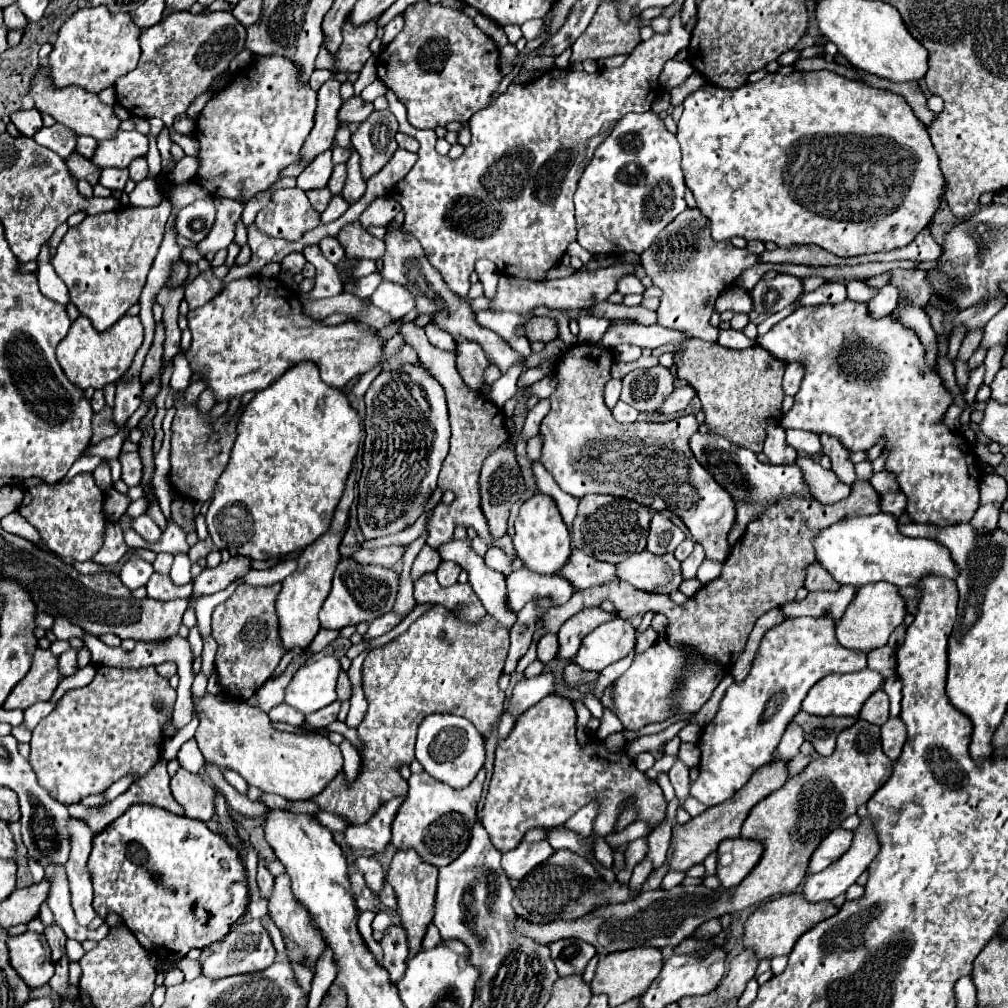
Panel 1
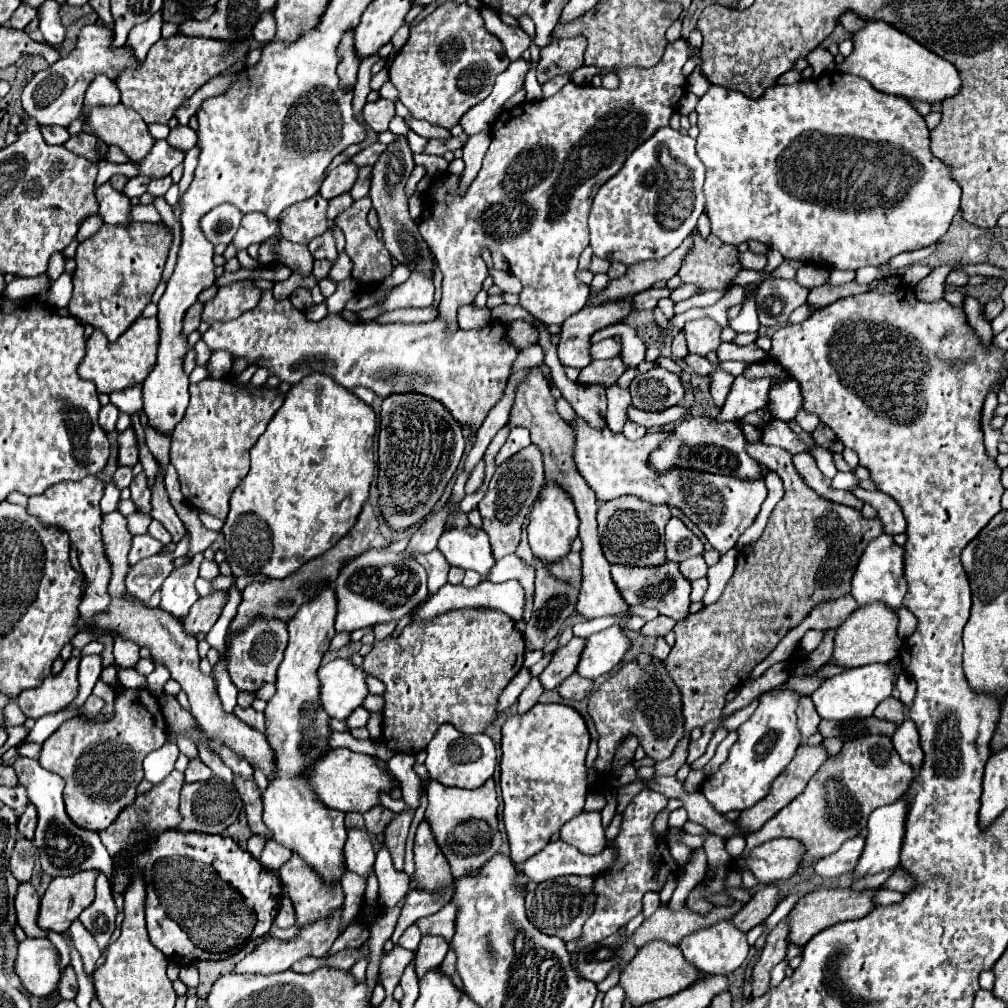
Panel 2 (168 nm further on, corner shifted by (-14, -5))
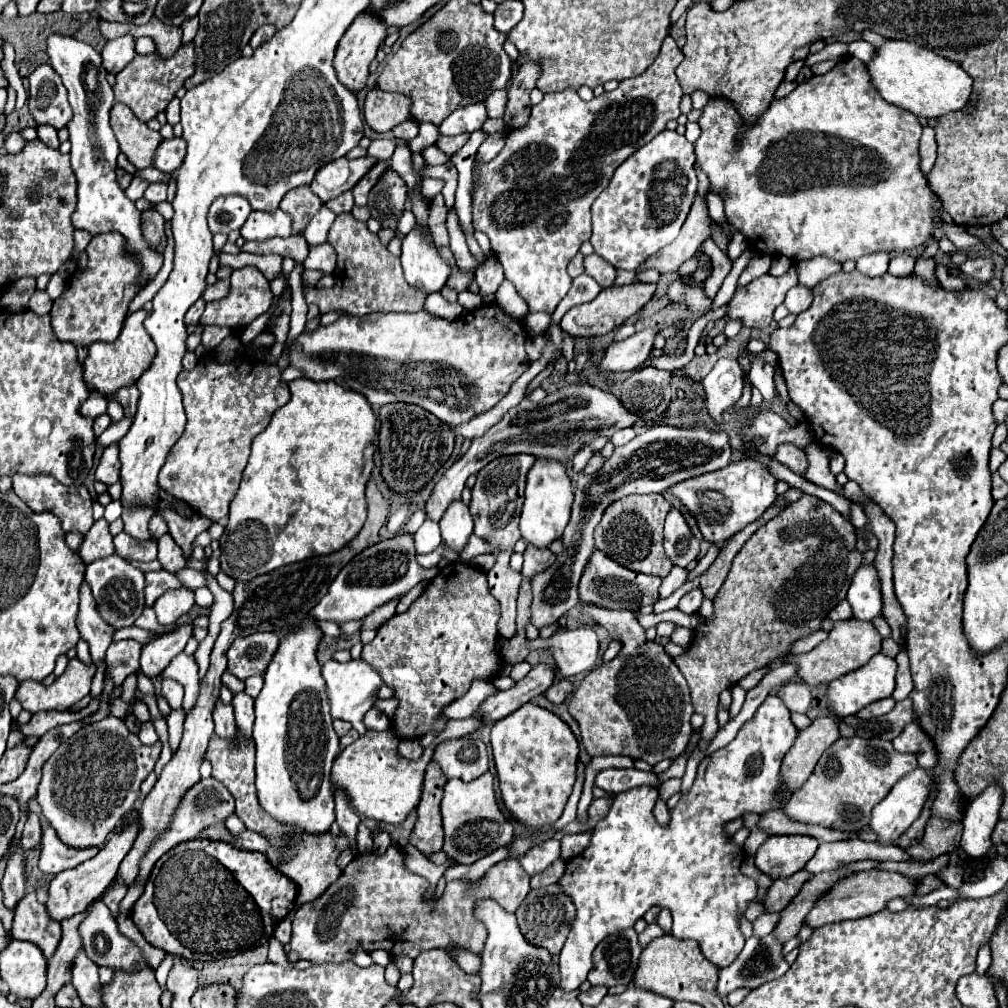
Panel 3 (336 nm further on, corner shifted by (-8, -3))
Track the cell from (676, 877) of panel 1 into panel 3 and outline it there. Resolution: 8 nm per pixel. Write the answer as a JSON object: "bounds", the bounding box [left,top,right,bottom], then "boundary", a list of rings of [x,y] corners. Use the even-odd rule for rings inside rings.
{"bounds":[654,799,670,827],"boundary":[[[662,799],[656,801],[654,815],[656,815],[656,821],[658,821],[662,827],[668,827],[668,821],[670,821],[670,809],[666,807],[666,803],[664,803]]]}

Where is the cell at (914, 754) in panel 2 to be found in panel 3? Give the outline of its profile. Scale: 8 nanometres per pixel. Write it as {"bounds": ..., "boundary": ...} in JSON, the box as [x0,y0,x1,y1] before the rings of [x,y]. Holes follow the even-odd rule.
{"bounds":[892,723,936,771],"boundary":[[[916,723],[906,725],[902,729],[902,733],[898,737],[894,737],[892,745],[898,753],[912,753],[918,759],[918,767],[922,767],[922,769],[930,771],[936,763],[934,745],[930,743],[930,739],[926,739],[926,733]]]}

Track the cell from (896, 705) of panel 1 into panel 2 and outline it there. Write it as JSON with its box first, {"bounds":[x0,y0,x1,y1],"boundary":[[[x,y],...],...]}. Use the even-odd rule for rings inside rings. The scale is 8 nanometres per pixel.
{"bounds":[896,673,916,707],"boundary":[[[900,673],[898,675],[898,681],[896,681],[896,687],[898,687],[898,693],[900,693],[900,701],[906,703],[906,707],[910,707],[912,705],[912,699],[916,695],[916,683],[914,683],[912,675]]]}

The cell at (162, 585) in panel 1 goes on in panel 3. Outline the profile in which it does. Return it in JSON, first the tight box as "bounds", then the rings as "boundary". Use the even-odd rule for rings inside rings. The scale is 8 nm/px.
{"bounds":[154,587,194,625],"boundary":[[[180,587],[180,589],[170,589],[166,591],[154,605],[154,613],[158,617],[160,625],[170,625],[184,613],[188,613],[194,605],[194,591]]]}

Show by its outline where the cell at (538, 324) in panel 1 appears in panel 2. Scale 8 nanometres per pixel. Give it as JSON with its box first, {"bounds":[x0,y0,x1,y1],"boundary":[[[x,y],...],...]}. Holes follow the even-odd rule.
{"bounds":[558,297,634,367],"boundary":[[[632,297],[618,299],[618,301],[606,301],[602,305],[590,305],[574,313],[562,323],[560,333],[560,345],[558,345],[558,357],[564,367],[586,367],[590,365],[590,335],[620,323],[624,317],[628,317],[634,311]]]}

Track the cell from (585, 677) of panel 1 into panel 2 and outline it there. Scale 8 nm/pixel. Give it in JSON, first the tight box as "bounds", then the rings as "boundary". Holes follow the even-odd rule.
{"bounds":[558,673,594,701],"boundary":[[[572,673],[572,675],[558,687],[558,693],[560,693],[560,697],[580,701],[580,699],[586,699],[586,697],[592,693],[592,689],[594,689],[592,681],[580,677],[578,673]]]}

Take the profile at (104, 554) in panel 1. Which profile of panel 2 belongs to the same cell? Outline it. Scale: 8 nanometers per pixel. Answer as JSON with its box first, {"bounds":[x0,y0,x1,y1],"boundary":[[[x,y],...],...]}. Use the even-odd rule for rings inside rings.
{"bounds":[130,533,164,565],"boundary":[[[148,533],[146,535],[136,535],[134,541],[132,541],[132,549],[130,549],[130,565],[136,565],[140,559],[144,557],[150,557],[150,555],[156,555],[164,549],[164,545],[160,541],[156,541],[154,537],[150,537]]]}

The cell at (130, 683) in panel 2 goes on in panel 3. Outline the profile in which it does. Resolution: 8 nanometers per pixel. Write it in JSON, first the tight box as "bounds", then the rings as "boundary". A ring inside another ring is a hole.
{"bounds":[162,679,184,709],"boundary":[[[164,679],[162,681],[162,695],[168,699],[170,707],[176,709],[182,705],[182,697],[184,697],[184,687],[178,681],[172,679]]]}

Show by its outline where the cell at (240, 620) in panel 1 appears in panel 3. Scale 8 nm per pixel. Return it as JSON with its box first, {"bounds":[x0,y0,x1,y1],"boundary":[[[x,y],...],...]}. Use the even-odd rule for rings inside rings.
{"bounds":[226,633,278,681],"boundary":[[[268,633],[268,641],[234,641],[226,653],[228,673],[242,681],[252,675],[264,675],[278,649],[278,641],[276,633]]]}

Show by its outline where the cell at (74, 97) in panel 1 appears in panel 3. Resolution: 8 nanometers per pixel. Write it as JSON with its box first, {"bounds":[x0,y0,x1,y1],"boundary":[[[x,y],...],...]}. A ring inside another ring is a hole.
{"bounds":[110,103,162,169],"boundary":[[[114,103],[110,111],[110,125],[120,143],[120,151],[128,157],[128,161],[136,169],[144,169],[152,165],[152,155],[160,145],[162,137],[158,131],[152,131],[140,119],[134,119],[130,107],[122,103]]]}

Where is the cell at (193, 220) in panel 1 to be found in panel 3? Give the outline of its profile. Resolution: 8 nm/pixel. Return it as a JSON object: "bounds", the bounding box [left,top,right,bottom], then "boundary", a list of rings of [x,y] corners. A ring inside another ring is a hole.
{"bounds":[208,195,252,233],"boundary":[[[228,195],[228,197],[218,197],[208,211],[208,225],[212,233],[232,233],[244,225],[248,219],[252,207],[246,199],[238,195]]]}

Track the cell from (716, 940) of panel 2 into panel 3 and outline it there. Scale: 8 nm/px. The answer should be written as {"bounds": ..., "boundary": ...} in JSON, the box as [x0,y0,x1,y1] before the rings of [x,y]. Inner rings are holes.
{"bounds":[558,695,798,991],"boundary":[[[768,695],[752,719],[742,725],[736,739],[706,759],[704,777],[696,777],[686,799],[680,799],[680,803],[670,811],[670,827],[660,827],[652,813],[658,799],[658,789],[634,787],[614,797],[616,801],[612,803],[610,813],[594,829],[590,847],[566,863],[566,873],[558,881],[576,905],[576,919],[560,951],[560,983],[564,991],[576,991],[586,981],[586,975],[592,969],[592,951],[606,935],[632,927],[652,905],[668,907],[674,917],[672,935],[676,939],[698,941],[702,955],[718,969],[728,967],[740,955],[744,947],[744,935],[738,929],[738,915],[742,915],[748,901],[756,897],[756,883],[740,875],[740,863],[747,856],[744,855],[743,847],[734,845],[732,839],[724,835],[722,827],[726,821],[732,821],[748,811],[760,815],[764,811],[782,807],[784,799],[776,801],[776,789],[780,785],[778,771],[796,737],[798,729],[794,727],[786,705],[778,695]]]}

